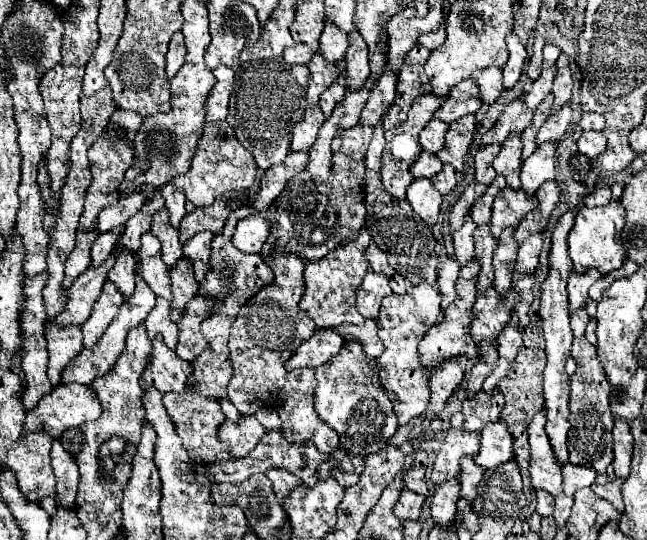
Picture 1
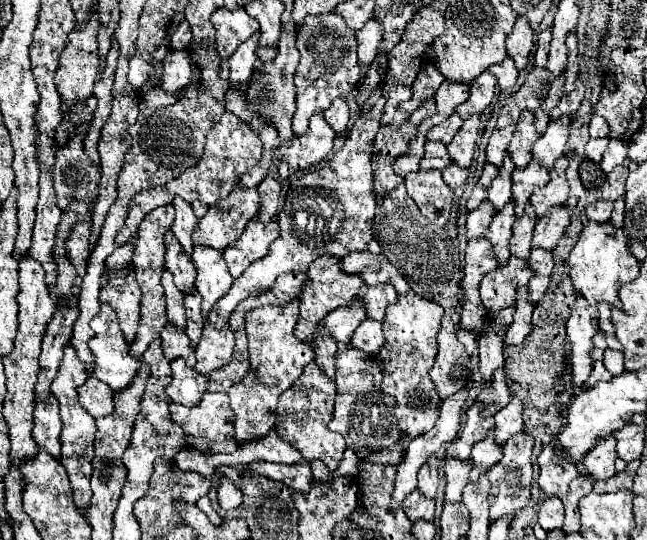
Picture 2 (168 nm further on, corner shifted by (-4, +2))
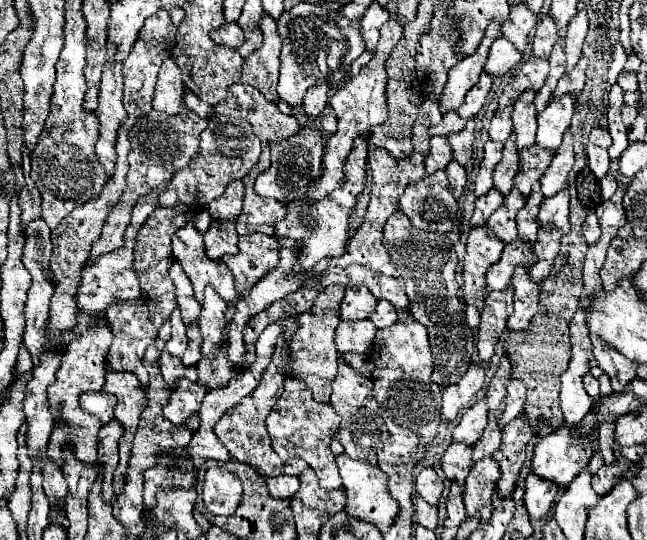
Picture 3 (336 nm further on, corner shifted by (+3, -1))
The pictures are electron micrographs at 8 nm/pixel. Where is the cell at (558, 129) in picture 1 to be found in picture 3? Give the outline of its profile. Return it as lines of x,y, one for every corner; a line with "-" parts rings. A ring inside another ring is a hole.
582,58
582,60
574,66
574,70
572,70
570,74
562,76
560,82
558,82
558,88
552,92
552,98
554,98
554,96
562,96
564,92
570,92
570,94
582,92
582,88
584,88
584,78
586,78
586,76
584,76
586,66
588,66
588,62
586,62
586,58

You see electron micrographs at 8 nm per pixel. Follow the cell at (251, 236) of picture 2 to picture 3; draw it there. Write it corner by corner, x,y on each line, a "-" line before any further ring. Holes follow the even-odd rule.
246,234
238,238
238,254
222,262
230,268
238,294
248,294
254,284
278,264
278,242
268,234

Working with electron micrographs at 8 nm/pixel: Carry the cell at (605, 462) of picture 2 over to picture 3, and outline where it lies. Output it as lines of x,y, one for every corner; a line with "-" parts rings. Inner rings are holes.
614,424
600,426
598,442
600,442
600,456
604,458
604,464
610,466
614,462

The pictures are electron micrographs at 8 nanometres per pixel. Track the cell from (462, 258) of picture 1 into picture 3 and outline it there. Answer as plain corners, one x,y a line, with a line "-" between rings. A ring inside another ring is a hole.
492,188
486,196
478,198
478,200
476,200
474,216
472,216
472,220
470,220
470,226
472,226
472,228
474,228
474,226
484,226
486,220
490,218
490,214
492,214
494,210
498,210
498,206
502,206
502,202
504,202
502,194
500,194
498,190
494,190
494,188

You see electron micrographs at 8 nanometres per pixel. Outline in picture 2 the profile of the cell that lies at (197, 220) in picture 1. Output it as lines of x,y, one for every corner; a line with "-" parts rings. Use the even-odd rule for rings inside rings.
235,189
225,201
209,207
207,215
199,221
197,231
193,233
193,243
223,251
233,245
245,231
247,223
257,217
257,205
257,189

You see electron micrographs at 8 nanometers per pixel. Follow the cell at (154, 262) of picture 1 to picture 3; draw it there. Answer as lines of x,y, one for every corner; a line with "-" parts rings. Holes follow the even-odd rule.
178,308
172,312
170,324
172,324
172,336
166,342
166,352
182,358
182,354
186,350
186,326
182,322
182,316
178,314

